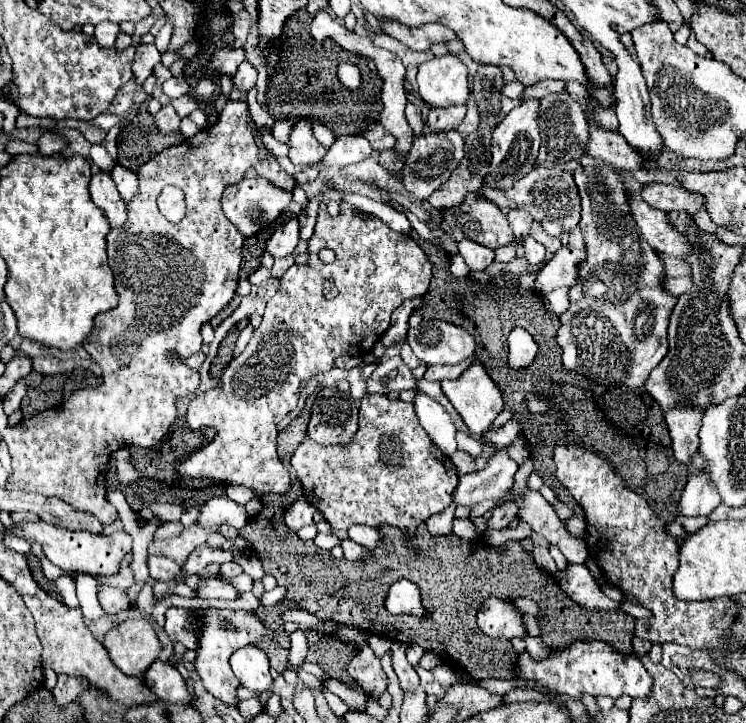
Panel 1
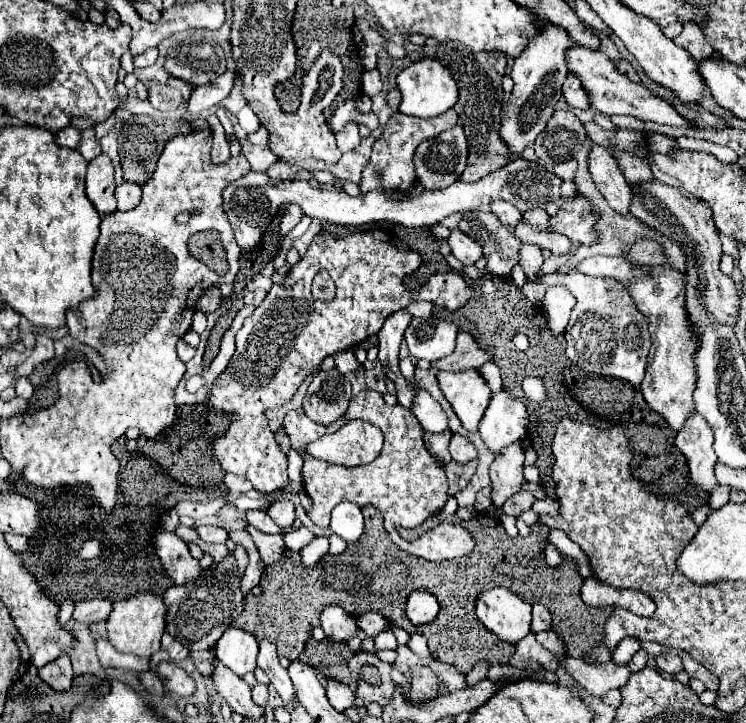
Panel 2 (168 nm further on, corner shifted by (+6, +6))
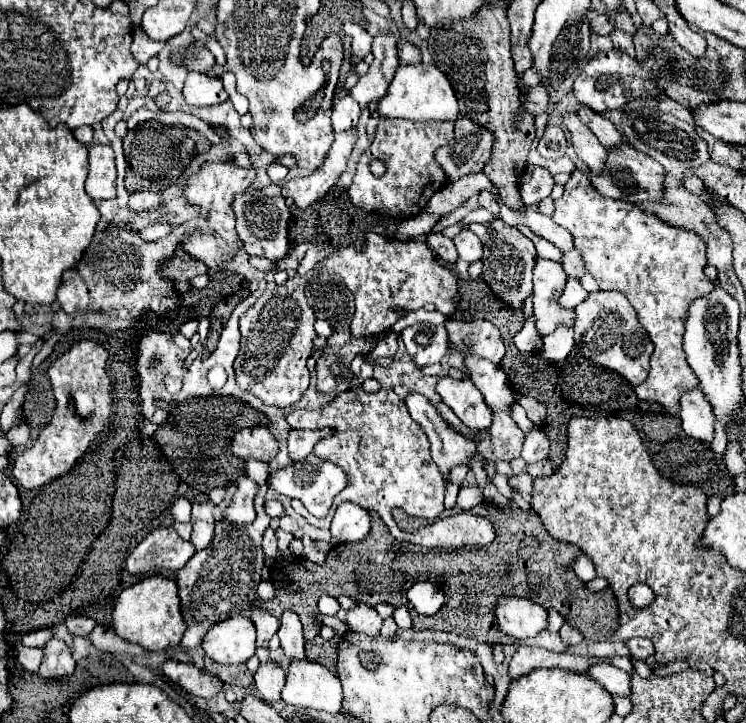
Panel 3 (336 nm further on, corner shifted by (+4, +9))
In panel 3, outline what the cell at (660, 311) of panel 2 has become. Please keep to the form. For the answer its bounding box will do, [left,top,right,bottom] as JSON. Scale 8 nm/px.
[552,168,714,414]

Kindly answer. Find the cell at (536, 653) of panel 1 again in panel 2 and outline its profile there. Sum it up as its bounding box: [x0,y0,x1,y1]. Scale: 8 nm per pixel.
[554,655,630,697]

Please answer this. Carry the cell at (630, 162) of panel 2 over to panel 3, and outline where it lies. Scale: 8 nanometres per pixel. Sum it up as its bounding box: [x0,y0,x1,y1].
[578,106,622,150]

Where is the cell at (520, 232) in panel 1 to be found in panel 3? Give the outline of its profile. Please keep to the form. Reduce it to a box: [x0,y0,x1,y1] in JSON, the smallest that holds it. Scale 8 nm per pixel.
[478,190,500,216]

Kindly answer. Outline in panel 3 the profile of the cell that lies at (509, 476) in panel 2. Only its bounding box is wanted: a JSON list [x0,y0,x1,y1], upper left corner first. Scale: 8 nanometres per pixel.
[490,410,524,460]

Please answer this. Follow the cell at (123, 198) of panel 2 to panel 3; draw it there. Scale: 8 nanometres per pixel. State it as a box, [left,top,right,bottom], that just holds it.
[130,192,162,212]

